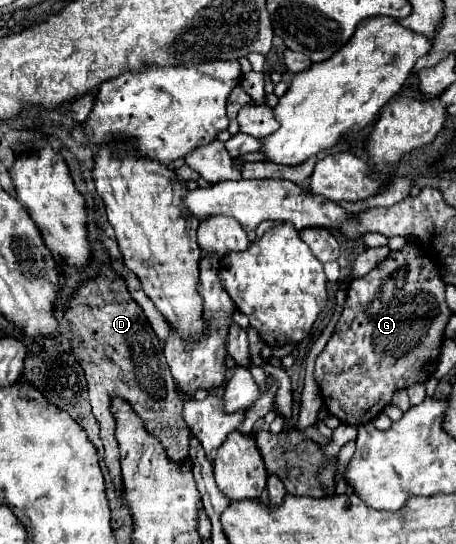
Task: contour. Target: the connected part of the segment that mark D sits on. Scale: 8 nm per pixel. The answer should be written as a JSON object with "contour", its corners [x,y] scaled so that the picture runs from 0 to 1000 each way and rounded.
{"contour":[[[235,494],[213,513],[178,520],[151,557],[147,586],[160,608],[160,645],[178,667],[195,711],[195,737],[204,763],[221,785],[221,811],[230,822],[230,855],[252,892],[252,906],[270,914],[261,814],[252,807],[252,763],[243,759],[243,733],[274,733],[314,774],[327,800],[353,811],[375,851],[406,851],[414,840],[414,789],[397,770],[401,730],[371,686],[357,653],[357,631],[336,612],[309,564],[287,550],[279,520],[265,506]]]}

